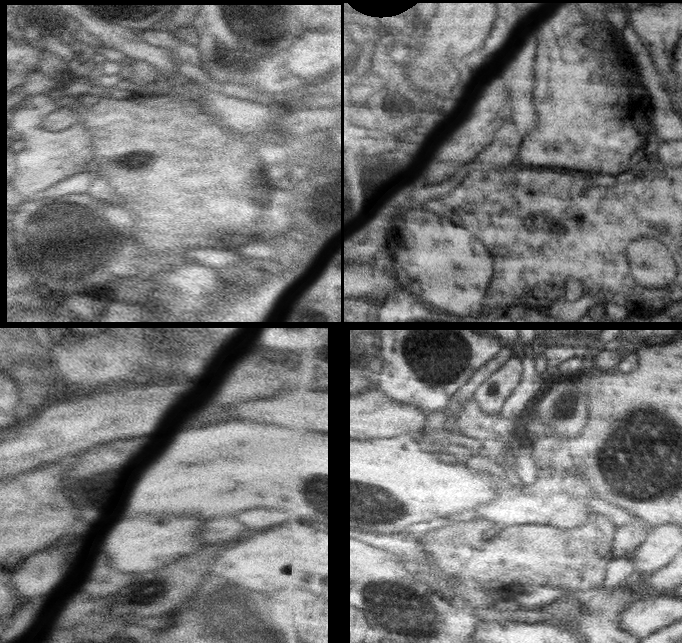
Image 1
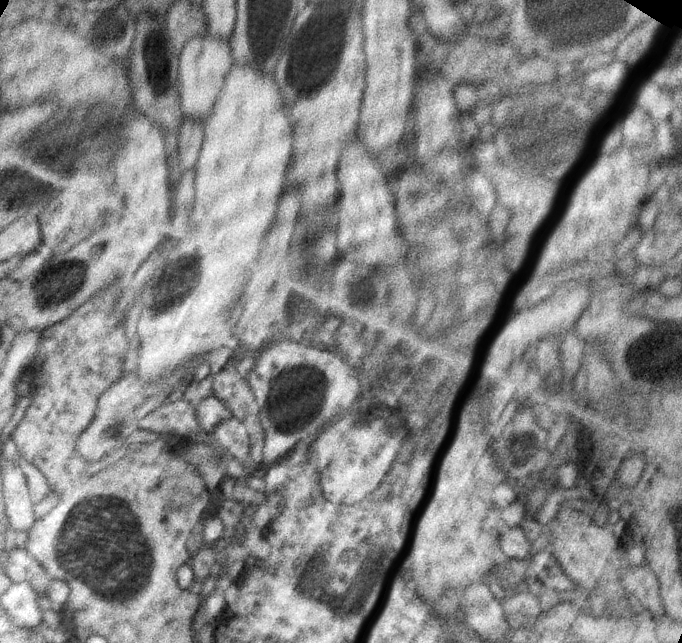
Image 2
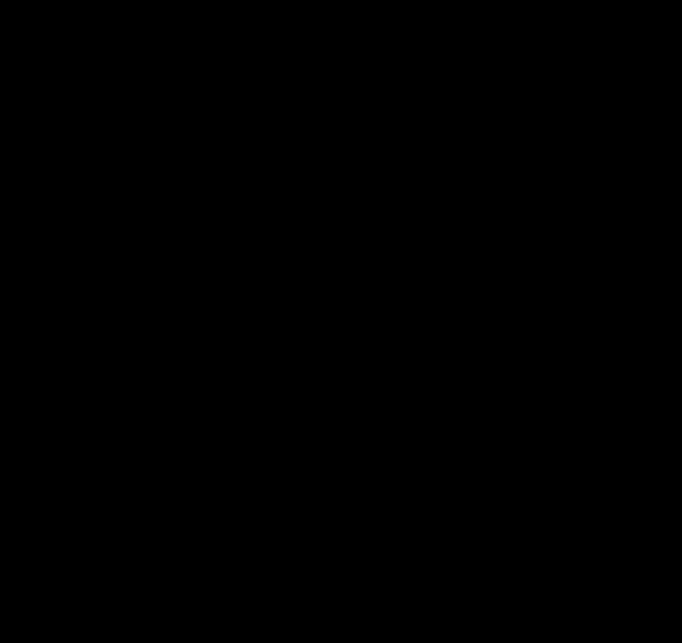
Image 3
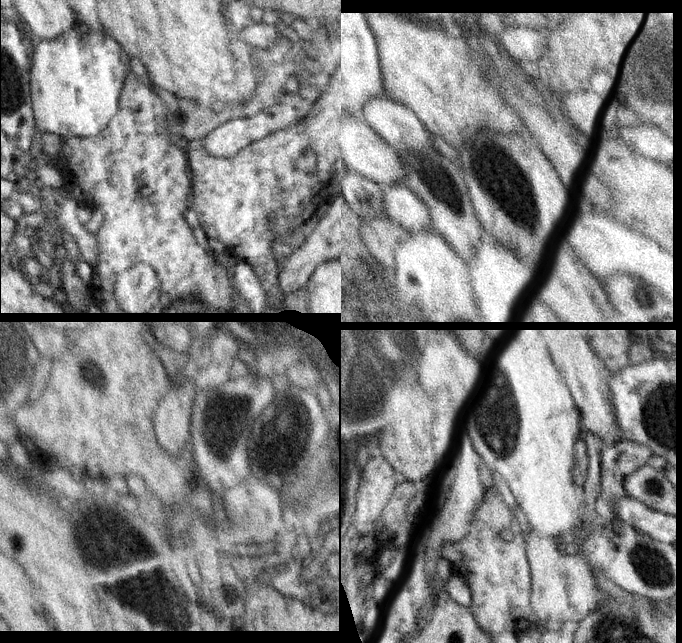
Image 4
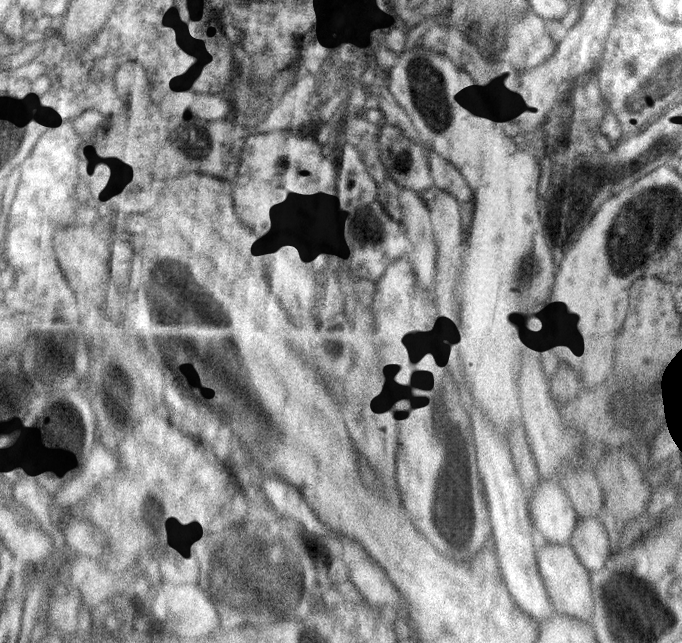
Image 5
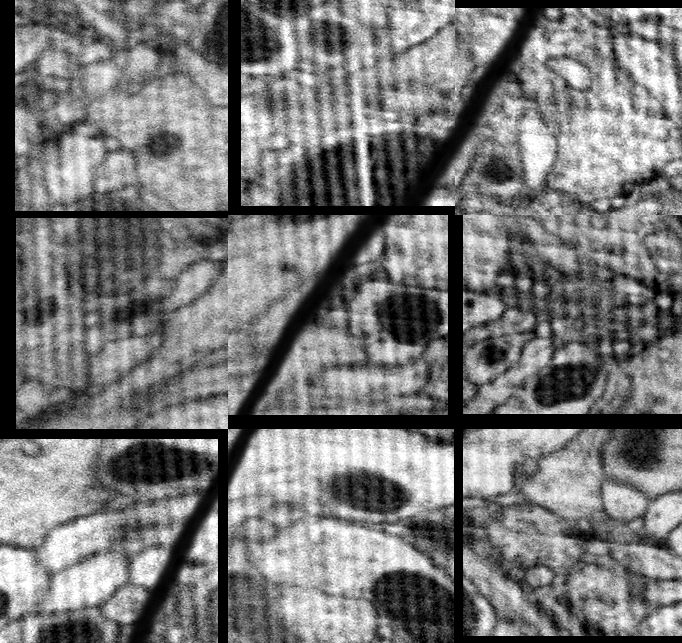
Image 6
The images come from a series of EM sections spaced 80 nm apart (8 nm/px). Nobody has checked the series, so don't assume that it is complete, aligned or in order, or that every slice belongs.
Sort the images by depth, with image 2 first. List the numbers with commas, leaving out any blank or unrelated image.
2, 1, 4, 6, 5

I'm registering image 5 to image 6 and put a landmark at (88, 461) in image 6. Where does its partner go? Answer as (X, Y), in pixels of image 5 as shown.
(458, 579)

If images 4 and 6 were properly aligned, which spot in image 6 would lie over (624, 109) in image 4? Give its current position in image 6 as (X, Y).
(148, 301)

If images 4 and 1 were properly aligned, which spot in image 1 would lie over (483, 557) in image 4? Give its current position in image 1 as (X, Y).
(506, 564)

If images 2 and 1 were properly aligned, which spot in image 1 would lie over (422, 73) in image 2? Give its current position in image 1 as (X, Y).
(65, 384)

